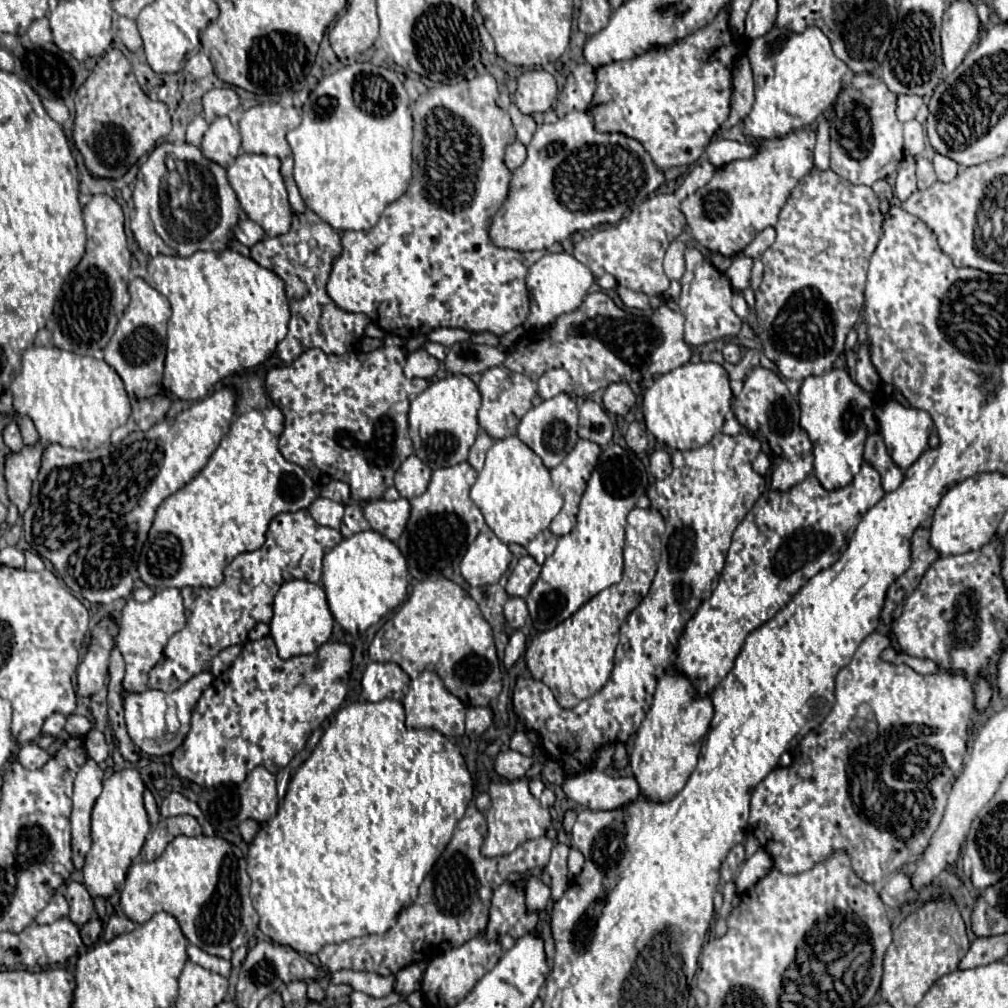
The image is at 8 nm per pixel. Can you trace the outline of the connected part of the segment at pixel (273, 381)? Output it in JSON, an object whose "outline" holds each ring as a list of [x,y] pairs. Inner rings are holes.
{"outline":[[[389,333],[383,335],[383,345],[375,351],[375,353],[359,353],[359,351],[351,351],[351,353],[345,353],[345,355],[325,355],[321,349],[309,349],[305,351],[301,357],[297,357],[291,367],[275,367],[267,373],[267,393],[273,401],[275,407],[281,409],[281,413],[285,415],[285,429],[279,437],[279,451],[281,455],[291,461],[291,463],[297,463],[299,467],[305,469],[305,473],[317,483],[317,485],[325,485],[327,483],[327,477],[329,479],[339,479],[343,483],[349,483],[351,487],[351,499],[353,501],[371,501],[371,499],[381,499],[383,497],[383,491],[387,487],[393,485],[393,475],[395,471],[399,469],[399,465],[413,453],[413,443],[409,439],[409,423],[408,412],[410,403],[421,391],[425,391],[429,387],[429,383],[425,379],[407,379],[403,375],[403,365],[405,365],[405,341],[397,339],[395,335],[391,337]]]}

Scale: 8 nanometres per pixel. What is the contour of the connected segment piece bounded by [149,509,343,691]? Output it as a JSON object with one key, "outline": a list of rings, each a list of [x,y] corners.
{"outline":[[[301,509],[297,513],[279,513],[269,525],[265,545],[257,551],[237,555],[225,567],[225,579],[221,585],[181,589],[187,623],[167,641],[163,659],[149,671],[149,687],[175,691],[193,675],[209,671],[211,661],[219,651],[231,645],[245,643],[249,631],[257,623],[269,623],[269,619],[273,617],[273,595],[279,591],[281,583],[291,579],[319,583],[321,559],[341,539],[343,537],[337,529],[319,525],[307,509]]]}

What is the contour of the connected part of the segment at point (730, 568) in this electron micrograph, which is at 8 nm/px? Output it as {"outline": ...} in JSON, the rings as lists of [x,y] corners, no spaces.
{"outline":[[[863,463],[861,471],[853,477],[853,481],[847,487],[827,493],[827,489],[823,489],[817,477],[809,473],[807,479],[793,485],[789,491],[781,493],[775,489],[767,489],[757,499],[757,503],[751,507],[751,511],[745,515],[745,519],[737,525],[733,533],[725,567],[719,585],[711,595],[711,601],[705,601],[699,607],[697,615],[687,623],[679,639],[679,655],[675,667],[693,679],[695,691],[701,697],[709,695],[715,689],[715,685],[721,683],[721,679],[733,669],[735,657],[739,655],[745,637],[753,629],[773,619],[773,615],[781,611],[793,599],[793,595],[807,583],[805,579],[811,579],[817,571],[831,567],[841,557],[849,537],[857,527],[859,515],[867,513],[883,495],[885,491],[881,487],[879,473],[869,463]]]}

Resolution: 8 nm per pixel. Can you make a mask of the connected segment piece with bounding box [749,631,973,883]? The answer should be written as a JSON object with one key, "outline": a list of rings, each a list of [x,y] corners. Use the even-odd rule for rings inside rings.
{"outline":[[[871,633],[855,651],[853,661],[843,667],[837,675],[837,685],[835,685],[835,705],[831,709],[831,713],[825,717],[825,721],[809,731],[809,735],[805,735],[805,739],[799,743],[797,749],[797,761],[793,761],[791,767],[777,767],[773,769],[755,789],[751,795],[751,815],[749,815],[749,827],[753,831],[753,835],[759,839],[761,847],[773,857],[775,869],[779,869],[781,873],[787,875],[795,875],[795,873],[803,873],[807,869],[811,869],[815,863],[823,861],[833,849],[839,851],[847,851],[853,863],[853,871],[867,883],[879,883],[885,877],[889,877],[891,873],[895,873],[897,869],[901,869],[907,863],[915,863],[917,855],[921,855],[921,851],[925,849],[925,843],[929,843],[929,835],[933,835],[933,831],[937,829],[937,823],[941,821],[943,809],[945,809],[945,797],[949,793],[949,787],[953,783],[953,777],[957,777],[961,773],[961,763],[963,763],[963,755],[967,751],[967,737],[969,737],[969,725],[971,725],[971,715],[973,715],[973,691],[971,691],[971,683],[963,673],[951,673],[951,671],[939,671],[933,675],[919,675],[917,671],[913,671],[907,665],[893,665],[881,659],[883,649],[887,649],[891,645],[891,639],[887,635],[881,633]],[[879,771],[891,771],[889,781],[897,787],[893,789],[885,789],[881,785],[879,779]],[[873,789],[879,789],[879,799],[871,799]]]}

